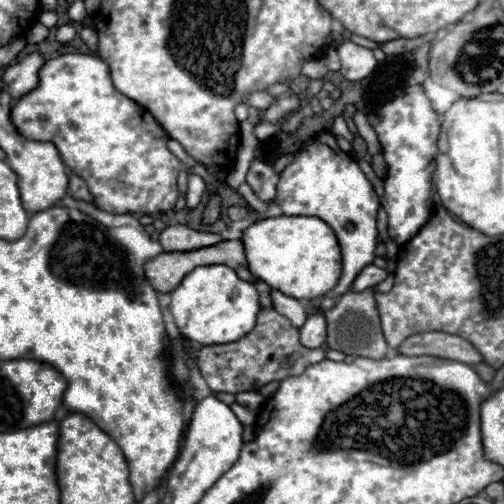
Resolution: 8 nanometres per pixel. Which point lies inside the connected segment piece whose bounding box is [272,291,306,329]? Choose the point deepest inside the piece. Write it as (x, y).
(295, 310)

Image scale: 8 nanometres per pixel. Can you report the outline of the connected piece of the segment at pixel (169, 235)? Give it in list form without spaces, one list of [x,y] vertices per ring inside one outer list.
[[[172,225],[172,227],[164,227],[158,241],[166,253],[174,253],[174,251],[188,253],[188,249],[202,249],[204,245],[216,245],[216,241],[224,241],[224,239],[216,233],[202,233],[186,225]]]

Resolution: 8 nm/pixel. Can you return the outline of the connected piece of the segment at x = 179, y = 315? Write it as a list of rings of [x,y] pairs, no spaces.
[[[226,265],[196,267],[182,279],[182,283],[170,295],[170,313],[174,315],[176,327],[186,339],[200,347],[238,341],[254,329],[256,315],[260,311],[256,287],[240,279]]]

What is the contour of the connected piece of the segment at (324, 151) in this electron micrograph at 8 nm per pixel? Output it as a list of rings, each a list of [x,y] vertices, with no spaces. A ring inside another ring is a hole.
[[[322,131],[308,139],[296,153],[296,159],[282,171],[276,205],[284,215],[318,217],[334,229],[342,249],[342,277],[334,287],[336,297],[344,295],[352,287],[352,281],[358,277],[360,269],[368,267],[374,261],[378,235],[376,213],[380,199],[360,165],[338,147],[330,131]]]

